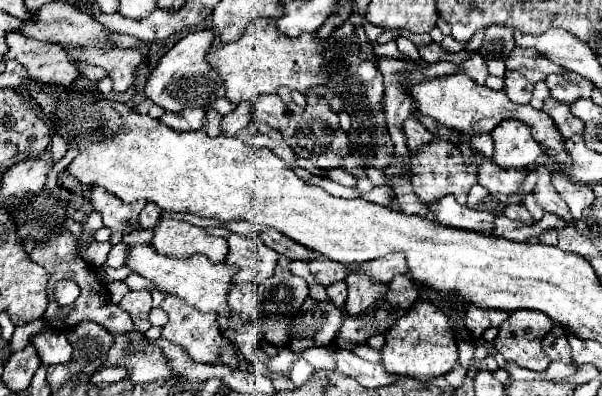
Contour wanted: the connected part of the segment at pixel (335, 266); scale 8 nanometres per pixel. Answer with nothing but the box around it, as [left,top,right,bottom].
[309,257,345,285]

